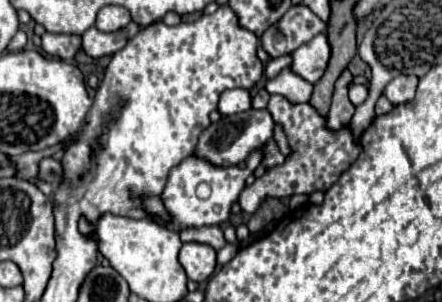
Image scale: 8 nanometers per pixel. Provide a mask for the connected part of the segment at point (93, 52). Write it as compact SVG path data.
M130 21L124 29L114 31L114 33L102 33L96 27L90 27L84 35L82 35L82 49L88 57L104 57L104 55L114 55L116 51L120 51L136 33L140 31L140 25Z

